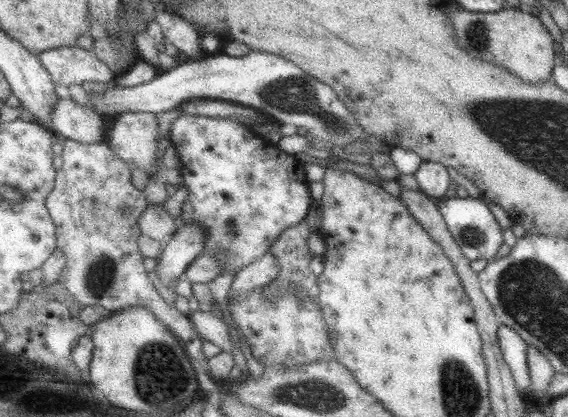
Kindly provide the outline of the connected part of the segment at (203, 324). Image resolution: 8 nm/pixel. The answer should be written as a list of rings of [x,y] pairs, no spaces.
[[[201,310],[193,313],[186,312],[186,315],[203,340],[219,346],[223,352],[231,355],[233,344],[229,339],[225,323],[221,322],[219,318],[215,318],[210,312],[202,312]]]

